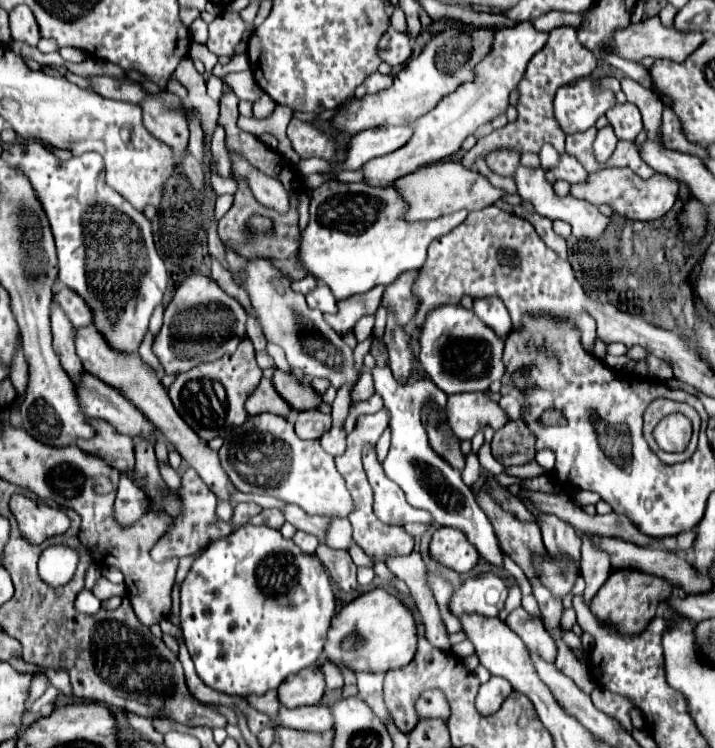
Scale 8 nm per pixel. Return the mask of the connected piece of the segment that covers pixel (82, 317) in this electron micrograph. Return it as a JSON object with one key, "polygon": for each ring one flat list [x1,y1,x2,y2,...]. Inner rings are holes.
{"polygon":[[62,285,62,291,58,291,58,293,54,295,54,299,62,305,62,309,64,309,66,315,70,317,74,329,92,325,92,311,90,311,90,307,84,303,84,299,80,299,80,295,78,295,76,291,72,291,70,287]]}

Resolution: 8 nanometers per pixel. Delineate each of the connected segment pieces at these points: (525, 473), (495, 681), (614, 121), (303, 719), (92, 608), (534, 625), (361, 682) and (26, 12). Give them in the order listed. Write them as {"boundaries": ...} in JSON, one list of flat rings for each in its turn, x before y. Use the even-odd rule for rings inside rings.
{"boundaries":[[[530,461,530,463,522,465,522,467,512,467,512,469,508,467,506,473,508,473,508,475,514,475,514,477,538,477,538,475,548,473,548,471,542,469,536,461]],[[490,677,488,683,484,683,478,691,476,697,476,709,482,715,492,715,496,709,500,709,500,705,504,703,504,699,512,693,512,685,502,679,502,677]],[[634,103,614,105,606,111,606,117,614,127,616,137,622,141,634,141,636,135,642,131,641,113]],[[310,705,286,709,280,707,280,715,276,719,282,727,292,727,300,731,328,731,334,727,334,717,330,707,326,705]],[[82,589,82,591,76,595,74,607,76,607,76,611,80,611,80,613,84,613,84,615,92,615,92,613,96,613,96,611,102,607,102,603,92,595,92,591]],[[518,607,508,615,506,625,526,643,526,647,532,653,536,653,538,657,542,657,548,663,554,663,554,659,558,655,558,647,556,647,554,639,548,635,548,631,544,629,540,619,528,615,522,607]],[[356,673,358,679,358,693,360,699,366,701,372,711,376,711,376,715,386,721,388,711,384,707,384,699,382,699,382,683,384,683,384,675,382,673]],[[18,5,10,11,10,31,14,39,26,41,28,45,36,45,40,41,40,29,36,17,26,5]]]}

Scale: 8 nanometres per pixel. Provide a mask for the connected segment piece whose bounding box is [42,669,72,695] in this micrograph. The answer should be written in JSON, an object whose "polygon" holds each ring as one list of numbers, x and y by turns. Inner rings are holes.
{"polygon":[[42,669,46,671,50,683,64,695,72,695,72,685,70,685,70,679,68,679,68,673,66,671,54,671,54,669]]}

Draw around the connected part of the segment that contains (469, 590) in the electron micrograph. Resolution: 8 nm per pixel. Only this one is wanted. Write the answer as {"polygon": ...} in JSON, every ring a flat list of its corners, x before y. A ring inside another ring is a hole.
{"polygon":[[474,575,468,577,450,597,448,609,452,615,482,615,482,617,496,617,498,611,504,607,508,595,506,583,494,575]]}

